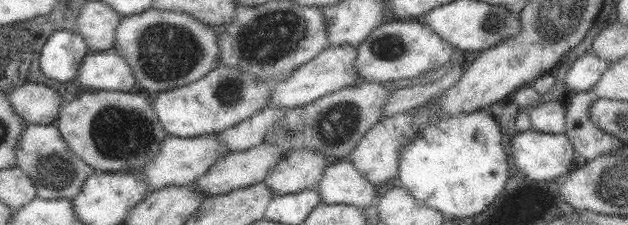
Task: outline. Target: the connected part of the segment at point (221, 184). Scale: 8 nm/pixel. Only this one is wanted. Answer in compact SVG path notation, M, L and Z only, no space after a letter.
M263 142L245 151L229 151L220 157L197 181L192 183L196 190L207 196L225 194L227 192L263 182L269 170L283 157L274 145Z

